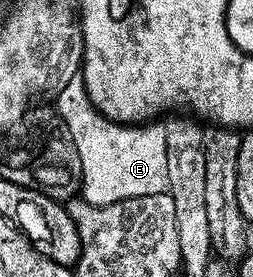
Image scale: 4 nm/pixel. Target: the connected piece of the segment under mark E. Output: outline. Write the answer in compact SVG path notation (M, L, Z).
M83 76L70 79L54 97L56 114L70 127L78 159L82 159L80 193L90 205L109 205L142 195L168 192L166 131L160 123L125 125L102 115L88 98Z

